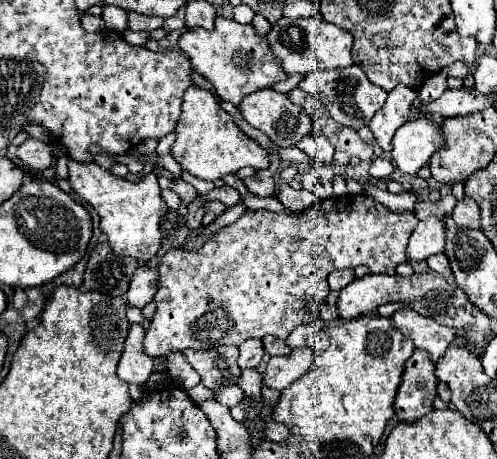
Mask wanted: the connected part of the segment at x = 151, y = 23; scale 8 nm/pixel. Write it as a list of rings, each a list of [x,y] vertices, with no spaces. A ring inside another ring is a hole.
[[[129,12],[128,28],[134,32],[152,32],[156,28],[162,26],[162,18],[158,16],[144,16],[144,14],[136,14],[136,12]]]

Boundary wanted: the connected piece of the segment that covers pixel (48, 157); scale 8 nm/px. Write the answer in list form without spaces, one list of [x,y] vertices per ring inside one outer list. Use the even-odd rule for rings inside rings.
[[[28,138],[22,146],[18,146],[18,158],[22,160],[24,166],[32,170],[46,170],[54,162],[50,144],[38,138]]]

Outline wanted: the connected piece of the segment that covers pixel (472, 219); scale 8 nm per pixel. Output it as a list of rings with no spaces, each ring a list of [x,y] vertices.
[[[462,198],[452,214],[460,228],[480,228],[480,206],[472,198]]]

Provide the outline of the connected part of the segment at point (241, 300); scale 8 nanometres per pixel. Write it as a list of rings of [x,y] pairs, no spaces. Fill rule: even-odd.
[[[346,194],[346,196],[332,196],[332,198],[326,198],[326,200],[320,200],[318,204],[310,206],[308,210],[304,212],[298,212],[298,214],[278,214],[278,212],[268,212],[268,210],[246,210],[244,216],[222,228],[220,232],[216,232],[216,236],[212,236],[212,240],[208,240],[200,250],[192,250],[192,252],[178,252],[178,250],[168,250],[162,258],[160,258],[160,264],[158,264],[158,272],[160,272],[160,278],[158,278],[158,292],[156,292],[156,314],[150,322],[150,328],[146,332],[146,338],[144,338],[144,352],[148,356],[168,356],[170,352],[174,350],[186,350],[186,348],[214,348],[214,346],[222,346],[222,344],[242,344],[244,340],[248,338],[264,338],[268,334],[276,336],[276,338],[282,338],[286,340],[288,334],[300,326],[300,324],[308,324],[308,322],[314,322],[314,324],[322,324],[326,326],[326,322],[322,318],[318,318],[316,314],[312,314],[306,304],[312,296],[316,296],[316,292],[322,292],[322,302],[326,300],[326,294],[328,294],[328,282],[326,282],[326,276],[332,272],[332,270],[354,270],[356,266],[368,266],[368,270],[372,270],[374,274],[380,274],[380,272],[386,272],[386,274],[396,274],[396,266],[400,262],[406,262],[406,242],[410,238],[410,234],[414,232],[414,226],[418,224],[418,218],[412,210],[404,210],[404,212],[394,212],[390,210],[388,206],[384,204],[378,204],[374,202],[370,196],[366,194],[358,194],[358,196],[352,196],[352,194]]]

